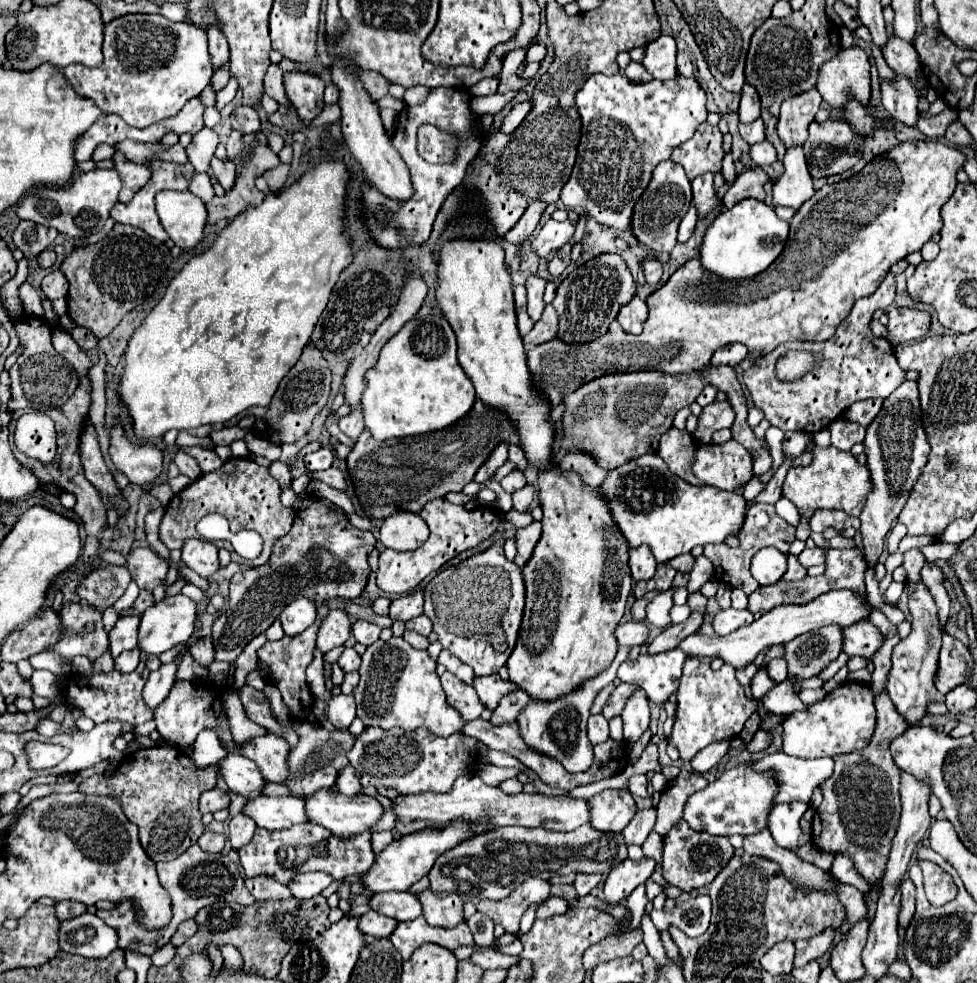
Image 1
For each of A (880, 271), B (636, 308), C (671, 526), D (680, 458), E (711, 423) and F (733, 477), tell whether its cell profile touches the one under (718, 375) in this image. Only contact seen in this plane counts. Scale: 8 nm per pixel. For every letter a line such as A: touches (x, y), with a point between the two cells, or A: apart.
A: touches (637, 371)
B: apart
C: touches (634, 458)
D: touches (660, 436)
E: touches (733, 411)
F: touches (748, 451)

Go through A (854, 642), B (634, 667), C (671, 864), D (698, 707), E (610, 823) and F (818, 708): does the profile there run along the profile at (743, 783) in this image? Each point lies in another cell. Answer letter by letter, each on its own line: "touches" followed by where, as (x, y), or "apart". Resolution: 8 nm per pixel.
A: apart
B: apart
C: touches (703, 830)
D: apart
E: apart
F: apart

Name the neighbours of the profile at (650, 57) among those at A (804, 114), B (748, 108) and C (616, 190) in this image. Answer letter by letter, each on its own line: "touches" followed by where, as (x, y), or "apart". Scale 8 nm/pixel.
A: apart
B: apart
C: touches (665, 79)

